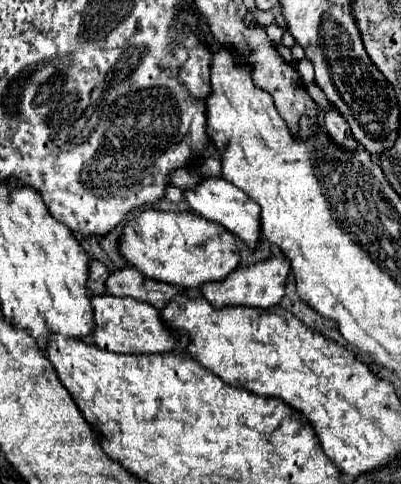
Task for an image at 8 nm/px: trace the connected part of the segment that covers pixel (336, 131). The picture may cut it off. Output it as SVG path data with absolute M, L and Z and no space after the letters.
M331 103L327 105L327 109L323 113L323 127L331 135L331 139L335 143L343 145L345 149L359 147L359 143L355 143L355 137L351 135L351 129L347 127L347 121L343 121L339 111L335 111L335 107L331 107Z

